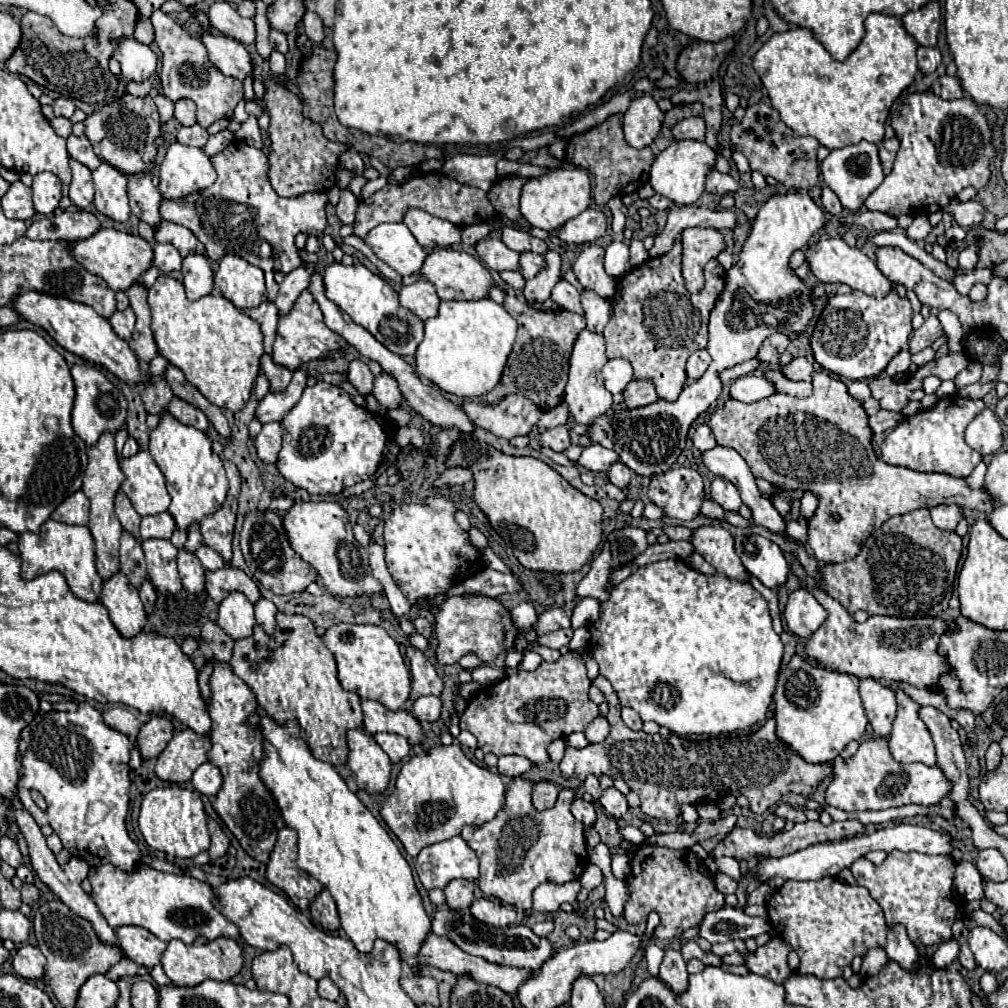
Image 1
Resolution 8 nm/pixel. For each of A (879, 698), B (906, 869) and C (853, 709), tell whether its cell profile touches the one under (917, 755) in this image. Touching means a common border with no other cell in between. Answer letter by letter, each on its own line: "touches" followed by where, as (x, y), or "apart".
A: touches (895, 714)
B: apart
C: apart

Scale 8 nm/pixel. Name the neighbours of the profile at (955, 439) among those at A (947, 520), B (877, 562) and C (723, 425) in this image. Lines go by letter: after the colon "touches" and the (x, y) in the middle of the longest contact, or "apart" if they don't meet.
A: apart
B: apart
C: touches (921, 471)

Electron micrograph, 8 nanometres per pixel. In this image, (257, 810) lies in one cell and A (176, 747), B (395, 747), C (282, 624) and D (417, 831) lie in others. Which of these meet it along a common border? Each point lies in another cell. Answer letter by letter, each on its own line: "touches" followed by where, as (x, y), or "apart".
A: touches (210, 747)
B: apart
C: touches (245, 683)
D: apart

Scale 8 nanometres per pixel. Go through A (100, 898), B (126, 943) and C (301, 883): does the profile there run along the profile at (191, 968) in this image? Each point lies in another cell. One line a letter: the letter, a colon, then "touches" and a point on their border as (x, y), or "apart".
A: touches (206, 939)
B: touches (162, 952)
C: apart

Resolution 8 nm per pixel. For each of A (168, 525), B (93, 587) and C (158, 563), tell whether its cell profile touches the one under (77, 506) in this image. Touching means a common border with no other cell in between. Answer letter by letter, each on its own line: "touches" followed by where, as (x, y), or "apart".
A: apart
B: touches (67, 523)
C: apart

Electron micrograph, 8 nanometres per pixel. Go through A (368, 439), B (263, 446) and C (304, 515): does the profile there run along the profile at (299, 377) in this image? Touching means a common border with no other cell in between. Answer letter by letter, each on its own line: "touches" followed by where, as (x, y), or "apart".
A: touches (293, 405)
B: touches (270, 422)
C: apart

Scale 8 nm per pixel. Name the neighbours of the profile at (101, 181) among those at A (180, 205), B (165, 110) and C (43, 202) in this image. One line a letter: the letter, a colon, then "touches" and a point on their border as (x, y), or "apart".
A: apart
B: apart
C: apart

